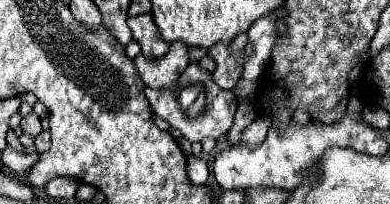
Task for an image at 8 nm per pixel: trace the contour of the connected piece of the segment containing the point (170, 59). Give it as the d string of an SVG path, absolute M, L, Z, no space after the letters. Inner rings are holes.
M173 42L169 52L163 58L149 60L143 54L135 56L135 68L149 88L171 88L173 82L183 74L189 64L187 44Z

